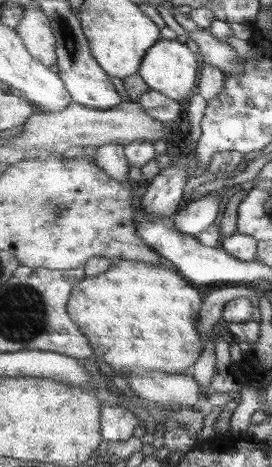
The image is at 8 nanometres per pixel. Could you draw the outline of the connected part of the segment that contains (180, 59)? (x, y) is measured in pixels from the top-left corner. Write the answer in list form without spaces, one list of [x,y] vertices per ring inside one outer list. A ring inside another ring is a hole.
[[[161,39],[149,51],[140,74],[153,90],[160,91],[171,99],[187,105],[189,97],[193,95],[193,91],[199,83],[199,71],[202,71],[204,64],[199,63],[199,59],[199,53],[193,53],[186,42],[178,39]]]

